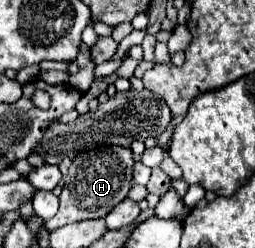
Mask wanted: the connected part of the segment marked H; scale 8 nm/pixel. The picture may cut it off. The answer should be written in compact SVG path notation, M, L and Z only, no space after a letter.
M98 147L92 151L78 153L72 161L62 193L60 193L60 209L58 213L44 221L46 231L56 231L62 225L84 221L84 219L100 219L110 213L122 199L126 199L132 181L132 151L124 147Z

